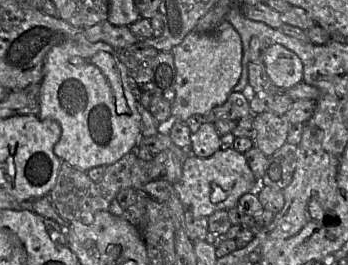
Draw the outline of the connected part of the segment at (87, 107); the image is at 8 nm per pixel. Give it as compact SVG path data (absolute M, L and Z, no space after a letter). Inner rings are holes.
M65 40L47 53L40 82L40 119L52 119L61 127L60 139L54 153L76 169L87 172L97 166L106 167L130 153L139 144L141 115L127 81L127 69L118 57L118 50L99 41L76 42Z

